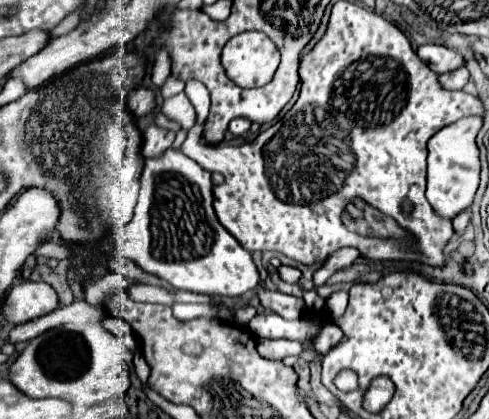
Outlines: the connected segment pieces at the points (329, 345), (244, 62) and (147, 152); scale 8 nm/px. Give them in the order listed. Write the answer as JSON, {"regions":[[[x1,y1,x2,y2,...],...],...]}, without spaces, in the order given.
{"regions":[[[326,323,322,325,322,328,315,336,313,340,313,347,320,354,328,353,333,347,337,346,339,342,343,340,343,332,337,324]],[[243,32,223,48,221,62,237,86,261,87,271,81,277,70,280,52,261,32]],[[151,124,143,132,141,156,143,158,159,158,159,156,163,156,165,150,169,150,173,146,173,140,175,140,175,134,173,132]]]}

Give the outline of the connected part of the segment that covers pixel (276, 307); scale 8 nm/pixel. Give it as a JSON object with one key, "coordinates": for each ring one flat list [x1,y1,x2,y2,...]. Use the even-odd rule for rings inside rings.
{"coordinates":[[259,290,259,300,263,308,273,310,287,320,295,320,301,314,305,314,305,302,301,298,293,298,293,296,269,292,269,290]]}

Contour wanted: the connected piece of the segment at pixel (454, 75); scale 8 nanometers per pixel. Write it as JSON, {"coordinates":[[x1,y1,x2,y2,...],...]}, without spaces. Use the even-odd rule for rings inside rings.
{"coordinates":[[463,66,463,68,457,68,453,70,451,74,441,74,439,76,439,82,443,88,447,90,461,90,469,80,469,70]]}

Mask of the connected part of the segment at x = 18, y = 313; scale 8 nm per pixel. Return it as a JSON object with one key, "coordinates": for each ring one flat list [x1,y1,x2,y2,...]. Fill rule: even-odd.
{"coordinates":[[21,282,7,292,3,316,11,324,23,324,57,308,57,292,45,282]]}

